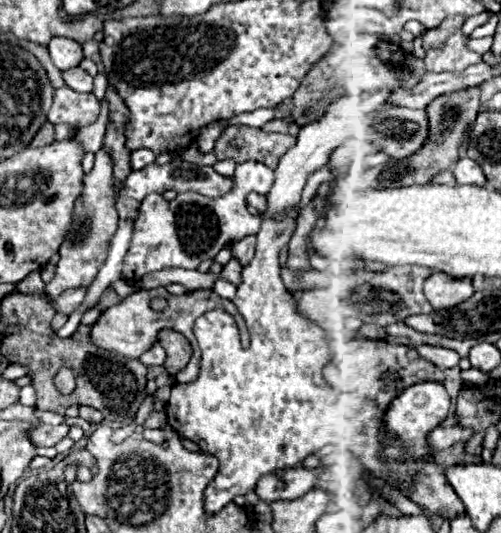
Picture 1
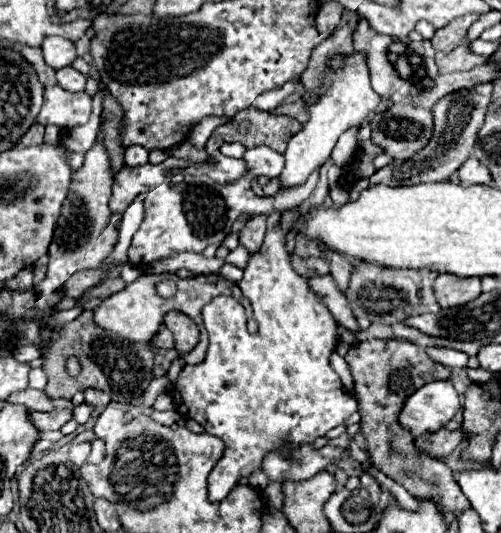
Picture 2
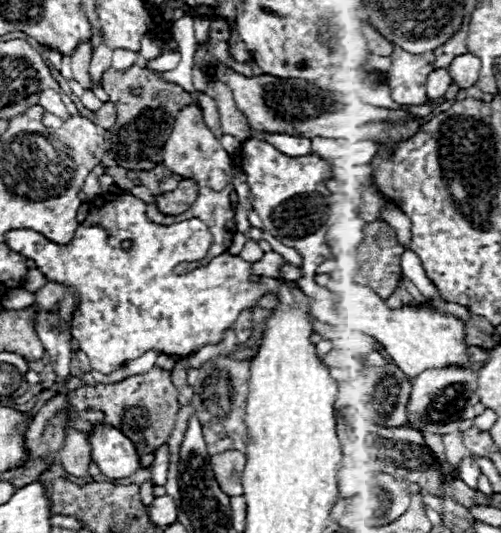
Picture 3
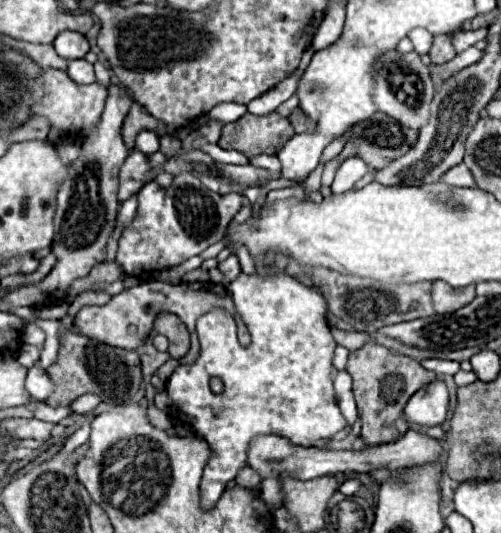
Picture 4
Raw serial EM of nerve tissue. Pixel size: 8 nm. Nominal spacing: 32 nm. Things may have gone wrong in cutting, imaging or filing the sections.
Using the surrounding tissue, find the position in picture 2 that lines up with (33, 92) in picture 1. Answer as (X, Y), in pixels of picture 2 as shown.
(24, 92)

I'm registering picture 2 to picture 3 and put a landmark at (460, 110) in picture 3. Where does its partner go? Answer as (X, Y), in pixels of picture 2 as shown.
(100, 58)

